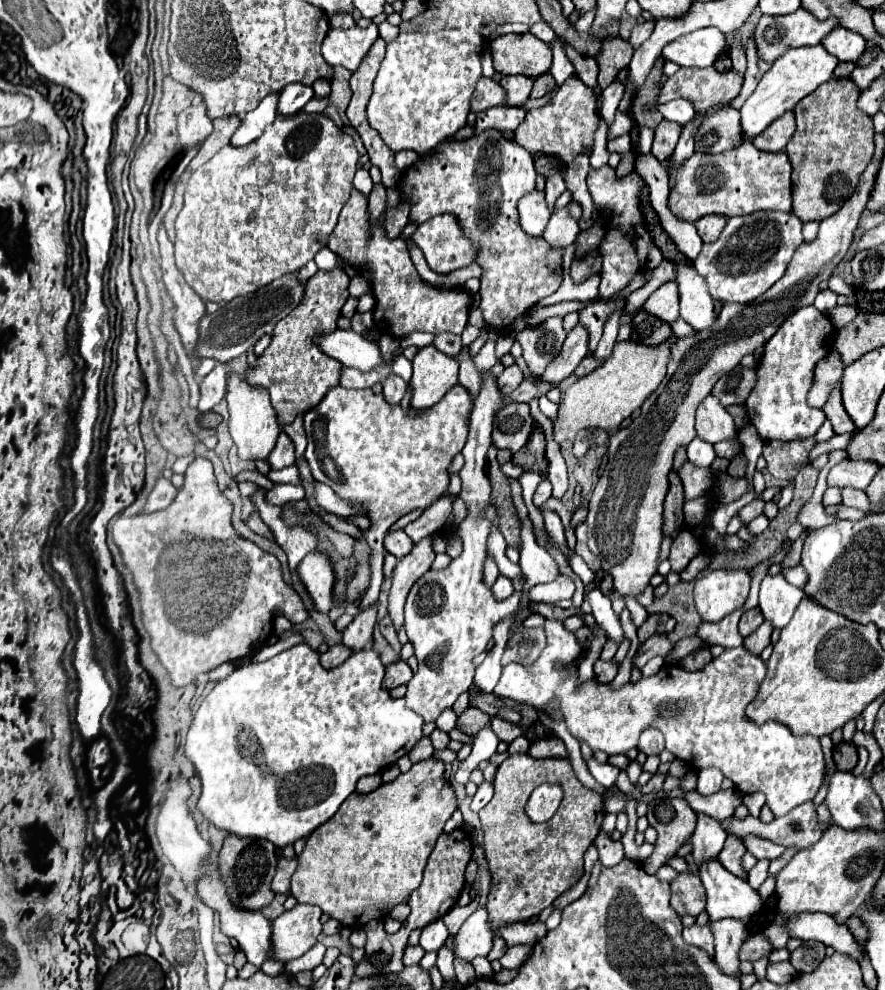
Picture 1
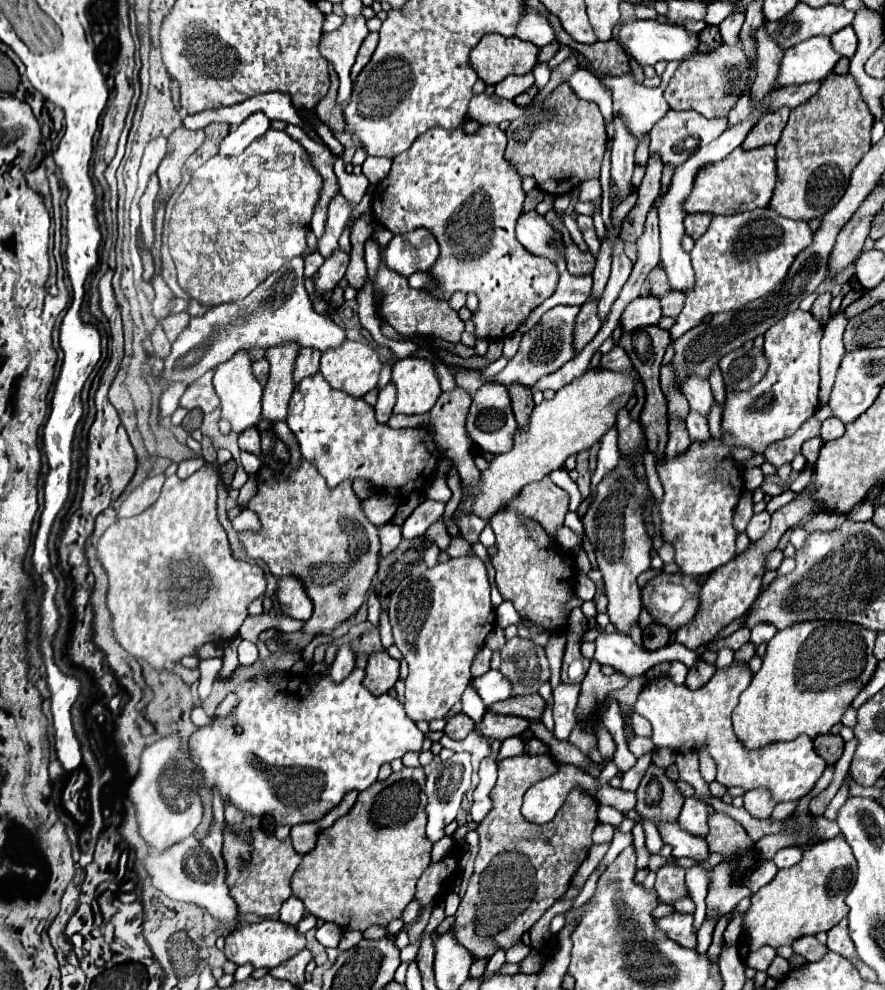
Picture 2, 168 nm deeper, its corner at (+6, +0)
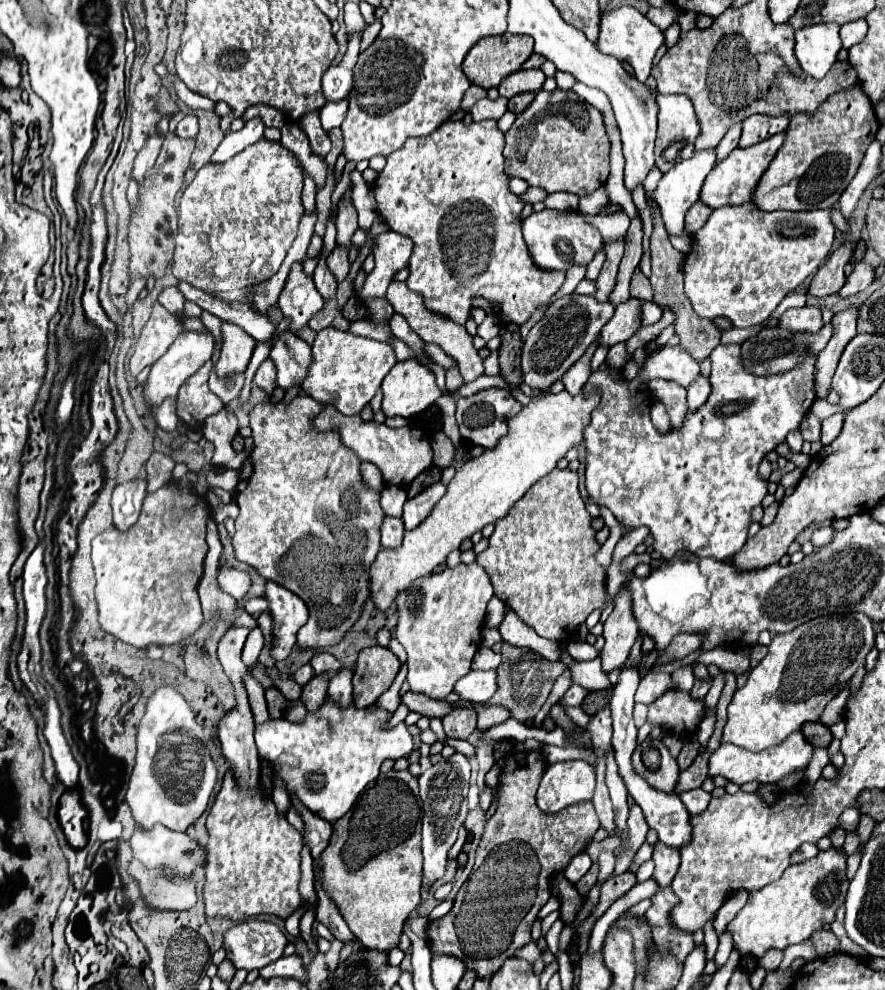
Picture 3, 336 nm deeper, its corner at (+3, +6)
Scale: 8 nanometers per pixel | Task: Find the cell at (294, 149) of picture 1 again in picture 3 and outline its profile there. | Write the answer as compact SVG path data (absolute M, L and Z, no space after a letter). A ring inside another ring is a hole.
M260 140L224 164L206 164L200 168L200 174L184 190L180 198L180 220L176 250L172 262L172 274L178 280L184 280L208 294L230 290L230 288L248 288L256 282L266 282L274 270L286 258L296 232L298 222L304 214L302 206L302 170L296 156L286 150L280 142ZM206 234L208 242L204 244L200 236Z

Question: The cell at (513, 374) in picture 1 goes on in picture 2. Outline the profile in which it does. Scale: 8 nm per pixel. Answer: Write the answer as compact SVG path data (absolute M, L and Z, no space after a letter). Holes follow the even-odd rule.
M497 382L485 384L475 394L471 410L467 414L467 432L471 434L475 444L479 444L483 450L487 450L491 454L505 454L513 446L513 436L517 432L517 422L515 422L507 392L509 390L503 384L497 384Z

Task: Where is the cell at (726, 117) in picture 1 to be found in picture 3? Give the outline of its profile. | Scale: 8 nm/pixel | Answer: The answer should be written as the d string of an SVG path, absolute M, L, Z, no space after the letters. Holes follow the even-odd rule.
M658 94L656 96L656 104L658 104L658 138L656 138L656 168L666 174L674 164L686 160L692 156L694 152L694 140L700 134L700 126L694 114L694 106L692 102L682 96L682 94Z

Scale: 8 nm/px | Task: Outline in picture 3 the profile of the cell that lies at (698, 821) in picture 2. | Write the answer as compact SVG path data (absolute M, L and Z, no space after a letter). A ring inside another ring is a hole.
M694 788L694 790L688 790L688 792L682 792L682 794L680 794L680 800L684 802L686 810L688 810L692 816L702 814L702 812L706 810L710 798L712 798L712 796L710 796L708 792L704 792L702 788Z

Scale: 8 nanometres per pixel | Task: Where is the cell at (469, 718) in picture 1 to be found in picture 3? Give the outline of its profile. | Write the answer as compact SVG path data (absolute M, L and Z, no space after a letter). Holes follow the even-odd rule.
M452 708L442 718L442 726L448 738L466 740L476 730L476 710L474 708Z

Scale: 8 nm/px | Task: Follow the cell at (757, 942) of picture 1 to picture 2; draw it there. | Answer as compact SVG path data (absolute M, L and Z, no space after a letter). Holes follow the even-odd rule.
M765 946L765 948L757 950L757 952L751 952L751 954L745 958L745 964L747 964L749 968L755 968L755 970L767 970L773 958L775 958L775 950L769 948L769 946Z

